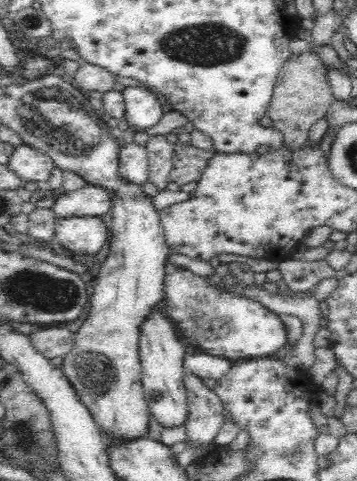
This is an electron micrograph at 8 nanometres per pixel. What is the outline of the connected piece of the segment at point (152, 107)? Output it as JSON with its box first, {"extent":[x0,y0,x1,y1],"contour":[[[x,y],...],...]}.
{"extent":[121,86,164,132],"contour":[[[129,86],[121,92],[125,101],[124,120],[136,132],[154,127],[164,115],[162,105],[150,90]]]}

